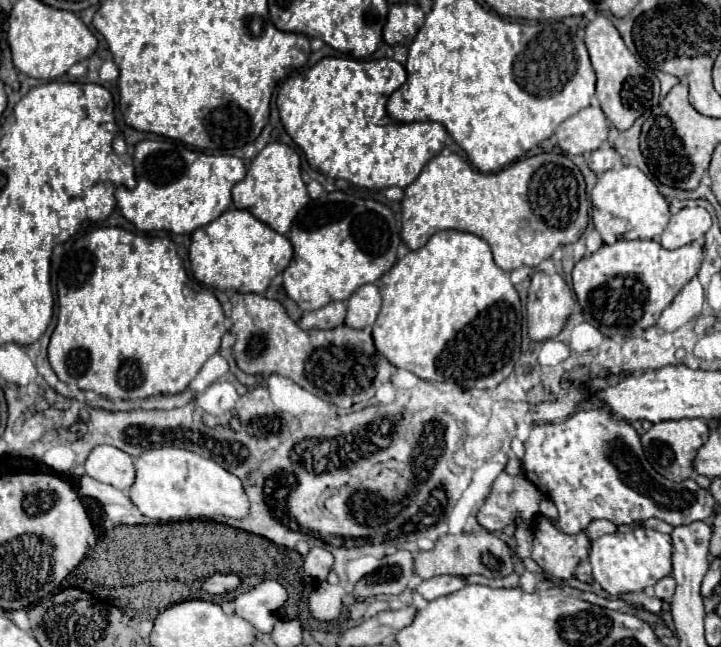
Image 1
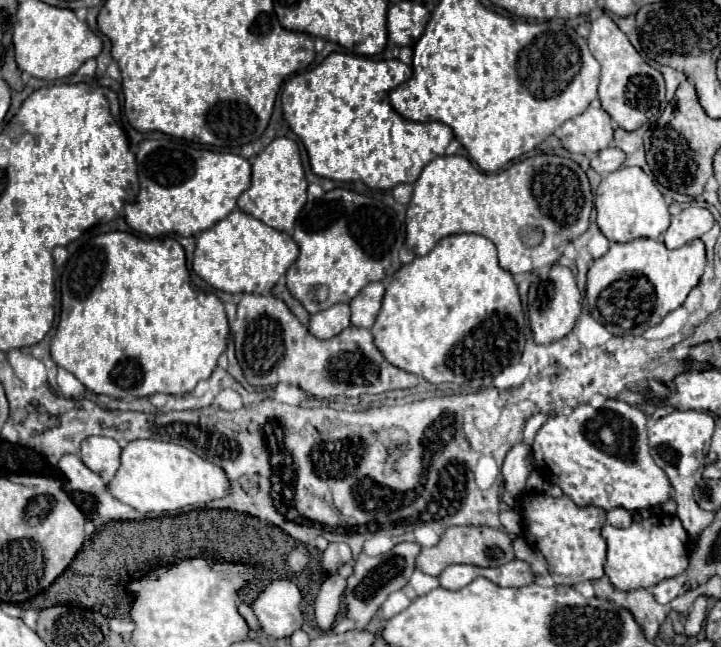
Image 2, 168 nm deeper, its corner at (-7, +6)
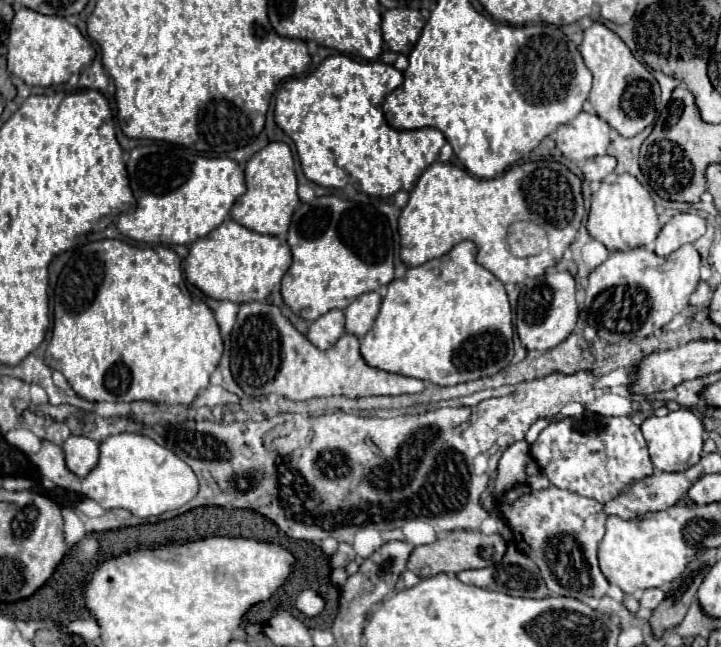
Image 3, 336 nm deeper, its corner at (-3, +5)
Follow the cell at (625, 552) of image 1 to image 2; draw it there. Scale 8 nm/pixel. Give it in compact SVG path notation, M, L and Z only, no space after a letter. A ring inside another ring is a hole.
M654 514L648 519L634 521L626 529L604 525L602 537L608 543L608 561L604 565L604 571L610 577L612 585L620 591L632 591L640 587L648 589L664 579L676 577L686 571L690 539L676 515Z

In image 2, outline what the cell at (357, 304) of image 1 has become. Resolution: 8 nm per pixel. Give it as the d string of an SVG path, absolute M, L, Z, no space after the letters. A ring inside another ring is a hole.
M370 283L366 285L352 301L350 301L350 311L352 311L352 325L370 329L376 321L376 315L380 311L384 297L384 285L382 283Z

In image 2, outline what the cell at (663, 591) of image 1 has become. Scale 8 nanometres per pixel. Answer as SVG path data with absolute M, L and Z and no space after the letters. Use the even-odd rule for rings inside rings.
M672 577L672 579L664 579L664 581L660 581L658 585L654 585L652 595L654 595L654 599L656 599L658 603L666 605L666 603L670 603L670 601L680 593L680 591L682 591L680 581Z

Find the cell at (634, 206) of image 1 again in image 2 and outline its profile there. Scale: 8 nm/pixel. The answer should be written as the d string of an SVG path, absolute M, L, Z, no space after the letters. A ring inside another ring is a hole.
M622 167L608 173L596 191L596 223L612 243L628 243L638 237L658 239L670 225L670 213L654 178L648 177L640 167Z

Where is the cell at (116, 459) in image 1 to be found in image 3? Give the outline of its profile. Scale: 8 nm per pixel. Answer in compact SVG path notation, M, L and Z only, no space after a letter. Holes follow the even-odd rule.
M70 436L64 446L64 458L66 466L80 478L84 478L88 472L92 472L98 466L100 460L100 442L94 442L86 436Z

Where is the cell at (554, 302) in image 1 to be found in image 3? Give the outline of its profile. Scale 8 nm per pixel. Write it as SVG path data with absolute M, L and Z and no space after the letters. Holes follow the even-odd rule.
M548 272L542 278L528 278L516 310L516 330L526 350L550 350L564 342L576 328L578 304L574 296L574 278L570 272Z

